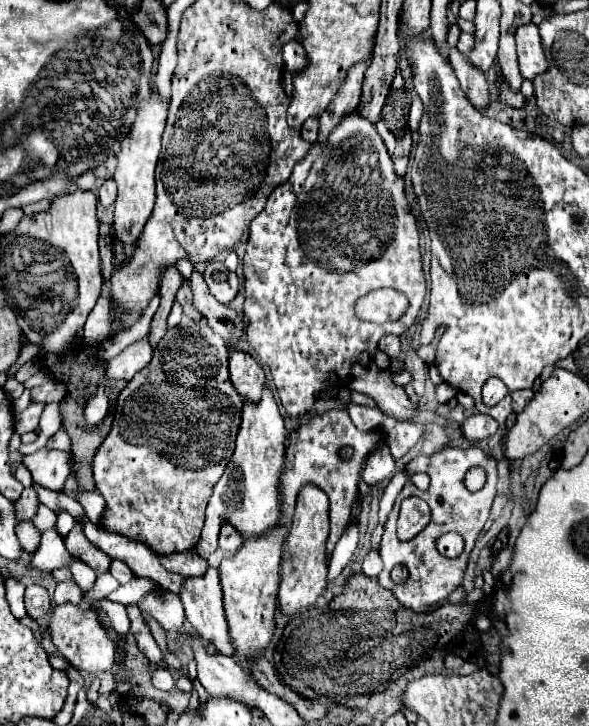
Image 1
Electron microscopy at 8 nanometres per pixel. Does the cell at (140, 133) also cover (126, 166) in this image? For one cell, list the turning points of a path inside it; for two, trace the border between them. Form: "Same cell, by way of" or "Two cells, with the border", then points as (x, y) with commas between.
Same cell, by way of (139, 150)

